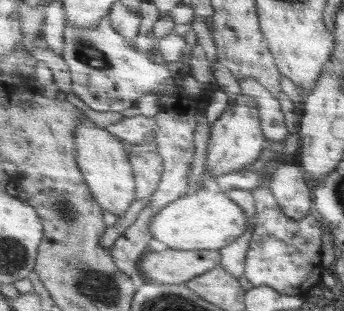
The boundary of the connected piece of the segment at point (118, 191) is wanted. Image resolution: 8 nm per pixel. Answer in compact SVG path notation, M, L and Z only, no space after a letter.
M88 120L79 125L76 136L79 165L100 207L119 216L125 214L137 200L137 175L129 145L107 128Z

